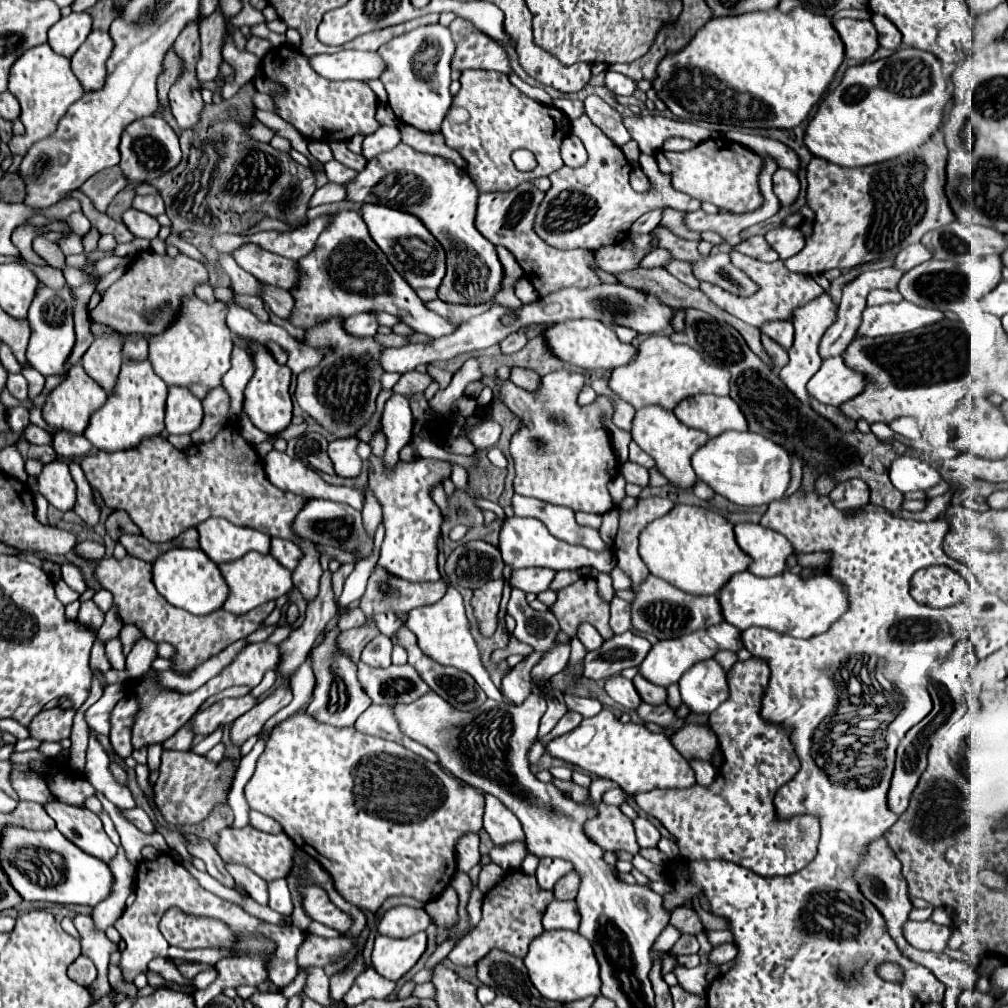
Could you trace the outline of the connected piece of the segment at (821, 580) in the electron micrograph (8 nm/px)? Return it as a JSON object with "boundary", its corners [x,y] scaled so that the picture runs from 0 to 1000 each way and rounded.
{"boundary":[[[744,566],[732,568],[716,582],[712,594],[718,614],[736,626],[750,620],[794,634],[802,634],[823,624],[823,620],[839,608],[843,598],[839,582],[823,568],[798,574],[784,566],[770,572],[752,572]]]}

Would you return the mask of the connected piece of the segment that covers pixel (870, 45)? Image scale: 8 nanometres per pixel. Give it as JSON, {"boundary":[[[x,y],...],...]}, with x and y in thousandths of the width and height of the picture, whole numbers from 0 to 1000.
{"boundary":[[[831,19],[831,21],[827,21],[827,27],[833,33],[833,37],[837,41],[839,57],[843,57],[843,59],[859,61],[873,47],[871,31],[863,19],[861,21]]]}

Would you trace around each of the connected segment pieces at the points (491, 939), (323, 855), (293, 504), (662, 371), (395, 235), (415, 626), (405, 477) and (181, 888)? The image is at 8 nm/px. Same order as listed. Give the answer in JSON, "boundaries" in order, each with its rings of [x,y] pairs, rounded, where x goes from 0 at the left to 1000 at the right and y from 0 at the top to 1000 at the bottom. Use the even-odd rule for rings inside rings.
{"boundaries":[[[[518,864],[502,866],[500,872],[494,878],[490,878],[490,882],[486,882],[486,886],[482,886],[476,916],[452,936],[452,939],[446,943],[444,951],[450,953],[452,957],[472,957],[472,953],[490,939],[498,941],[506,947],[512,947],[512,949],[522,949],[526,936],[534,928],[540,926],[538,910],[540,910],[542,900],[550,892],[552,892],[550,886],[540,884],[534,878],[530,868],[522,868]]],[[[294,705],[270,723],[264,743],[256,751],[254,765],[242,781],[242,789],[244,789],[244,795],[250,805],[256,805],[256,807],[262,807],[262,809],[274,813],[280,818],[282,826],[294,836],[294,840],[300,842],[302,846],[306,846],[308,850],[312,850],[329,868],[331,880],[343,894],[347,894],[353,900],[367,902],[369,906],[373,906],[377,902],[377,898],[389,888],[405,888],[419,896],[431,894],[446,878],[446,872],[452,866],[452,836],[462,826],[474,826],[478,822],[478,809],[480,809],[480,789],[476,785],[472,785],[470,781],[444,769],[435,757],[427,757],[427,755],[415,751],[413,747],[405,745],[397,737],[355,727],[351,721],[337,723],[337,721],[321,719],[317,715],[312,715],[312,711],[306,705]]],[[[234,344],[230,348],[230,364],[220,374],[220,384],[226,386],[228,396],[230,396],[228,398],[230,422],[226,422],[220,430],[216,430],[216,434],[212,438],[208,438],[204,441],[190,441],[183,447],[177,447],[163,434],[157,432],[157,434],[151,434],[149,438],[141,438],[141,441],[137,441],[137,445],[127,445],[125,449],[95,449],[95,451],[83,453],[79,457],[83,471],[89,477],[89,481],[95,487],[99,487],[103,501],[107,501],[111,505],[123,505],[131,513],[131,517],[141,525],[141,531],[153,539],[169,537],[169,535],[177,533],[179,529],[183,529],[185,525],[194,523],[208,513],[220,513],[236,523],[248,523],[248,525],[260,527],[268,533],[296,537],[296,533],[292,533],[288,529],[288,517],[292,515],[292,509],[296,509],[296,505],[300,505],[300,497],[304,497],[304,495],[296,493],[292,489],[280,487],[264,475],[256,449],[252,447],[252,443],[248,439],[244,439],[238,434],[238,426],[234,424],[236,414],[238,414],[240,396],[242,396],[242,384],[248,378],[250,370],[252,370],[252,362],[250,362],[248,354],[244,352],[242,346]]],[[[645,332],[641,338],[633,342],[633,354],[621,364],[613,364],[607,368],[603,376],[603,384],[629,406],[637,406],[643,402],[655,402],[661,408],[669,408],[669,404],[687,392],[706,390],[706,392],[722,392],[724,384],[722,366],[704,362],[683,342],[671,342],[661,332]]],[[[361,203],[359,215],[371,239],[381,247],[391,267],[407,281],[409,287],[435,289],[442,273],[442,249],[415,215],[383,203]]],[[[444,582],[440,592],[429,600],[421,600],[417,604],[409,604],[405,608],[405,616],[403,616],[403,622],[415,632],[415,640],[417,644],[427,652],[431,654],[433,658],[438,658],[438,660],[446,660],[446,662],[452,662],[456,666],[462,666],[466,668],[472,678],[480,684],[480,688],[486,691],[486,693],[496,693],[496,695],[502,695],[494,682],[486,676],[484,672],[484,666],[480,664],[478,656],[476,656],[476,650],[474,650],[474,642],[472,642],[472,636],[466,628],[466,616],[462,612],[462,602],[460,602],[460,594],[456,590],[456,586],[452,582]]],[[[367,451],[367,455],[365,455],[365,481],[379,501],[381,523],[383,523],[383,533],[381,533],[381,539],[379,539],[379,549],[377,549],[375,559],[385,568],[391,568],[399,574],[413,576],[413,578],[417,578],[417,576],[437,576],[438,574],[438,570],[435,566],[435,535],[437,535],[437,521],[438,521],[440,513],[438,513],[438,509],[437,509],[437,505],[431,499],[427,489],[433,481],[438,481],[442,475],[446,475],[446,471],[448,471],[448,459],[444,459],[444,457],[415,453],[407,459],[395,457],[391,463],[385,463],[379,457],[379,453]]],[[[159,846],[151,854],[143,852],[139,854],[137,868],[135,868],[135,894],[131,900],[125,900],[121,910],[113,916],[113,920],[119,924],[121,932],[125,934],[125,939],[121,941],[121,949],[119,949],[119,961],[125,975],[131,975],[135,967],[143,965],[147,961],[147,955],[153,949],[185,951],[185,953],[196,953],[196,955],[214,955],[216,949],[220,949],[220,945],[216,945],[214,941],[185,943],[165,936],[165,932],[157,922],[157,914],[161,912],[161,906],[171,898],[179,900],[183,906],[214,910],[218,914],[224,914],[224,918],[230,918],[230,922],[252,922],[252,918],[256,918],[256,910],[250,910],[240,900],[228,894],[222,894],[216,888],[200,882],[198,876],[177,854],[173,854],[169,846]]]]}

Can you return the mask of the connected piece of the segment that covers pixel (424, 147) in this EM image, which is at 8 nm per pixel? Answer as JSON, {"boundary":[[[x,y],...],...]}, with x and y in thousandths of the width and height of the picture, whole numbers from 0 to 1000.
{"boundary":[[[397,124],[397,132],[399,132],[399,142],[401,144],[407,144],[409,148],[413,148],[417,152],[440,156],[440,158],[448,160],[450,164],[460,166],[458,156],[440,144],[438,132],[433,132],[433,134],[431,132],[415,132],[411,126],[405,126],[405,124]]]}

